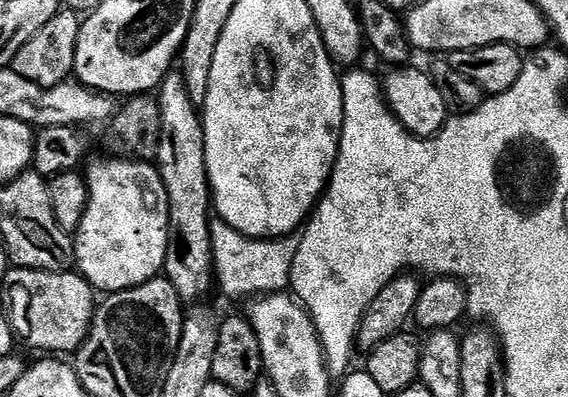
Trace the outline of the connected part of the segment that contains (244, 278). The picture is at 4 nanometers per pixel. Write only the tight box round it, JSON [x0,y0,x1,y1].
[211,218,300,298]

